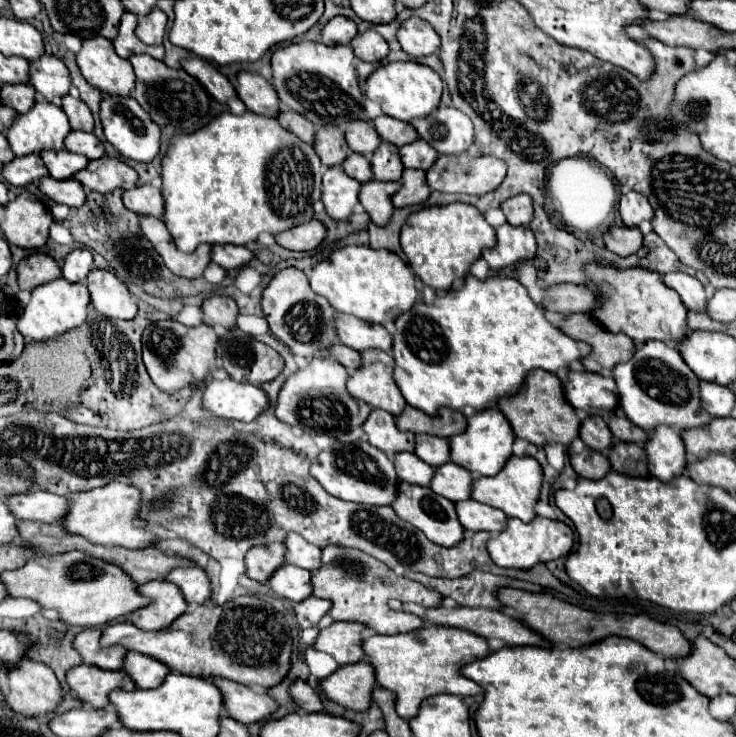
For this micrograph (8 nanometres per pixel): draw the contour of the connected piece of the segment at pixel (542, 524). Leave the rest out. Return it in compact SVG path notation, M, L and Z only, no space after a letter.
M540 516L534 518L530 524L524 524L518 518L508 518L508 528L488 540L488 552L496 566L520 570L528 570L540 562L550 562L558 560L560 556L568 556L572 546L574 546L574 532L568 524Z

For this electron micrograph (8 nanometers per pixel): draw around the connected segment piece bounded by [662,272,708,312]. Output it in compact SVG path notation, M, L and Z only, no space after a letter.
M672 272L672 274L662 276L662 280L664 280L664 284L668 288L672 288L672 290L676 290L680 294L680 298L686 304L688 310L706 312L708 296L706 296L704 286L694 276L688 276L684 272Z

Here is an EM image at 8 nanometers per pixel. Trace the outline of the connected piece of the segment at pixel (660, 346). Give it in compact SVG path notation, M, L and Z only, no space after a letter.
M664 342L638 344L634 356L614 368L614 380L618 384L620 408L632 424L646 432L652 432L662 424L682 432L712 422L712 416L700 406L700 380L674 346Z

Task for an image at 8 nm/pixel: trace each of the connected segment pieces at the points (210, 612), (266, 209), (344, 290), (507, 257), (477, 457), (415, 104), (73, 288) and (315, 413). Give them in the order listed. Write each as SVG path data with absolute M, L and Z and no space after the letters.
M240 596L224 606L200 606L192 614L182 614L166 630L144 632L128 622L116 622L102 630L100 646L124 646L164 662L170 670L192 676L222 676L240 684L270 688L278 684L290 668L292 634L286 616L256 596Z
M222 112L220 116L216 116L208 126L204 126L202 130L194 132L194 134L180 134L176 138L172 138L170 148L166 152L166 156L162 158L162 196L164 196L164 222L174 238L174 244L178 250L182 252L192 252L196 250L196 246L200 244L236 244L236 246L248 246L254 244L258 240L258 236L262 232L268 234L280 234L284 230L292 230L294 226L300 226L304 222L310 222L314 218L314 202L320 200L322 196L322 164L320 158L316 154L316 150L306 144L300 142L300 138L296 138L292 132L284 130L276 118L264 118L258 116L254 112L246 112L242 116L230 114L230 112Z
M346 246L314 266L310 286L316 294L324 296L336 312L350 314L372 324L384 324L394 322L400 314L412 310L418 300L414 280L414 272L398 254L388 250Z
M504 224L504 226L500 226L500 228L496 230L496 238L498 238L496 248L484 250L484 256L482 256L492 270L502 270L502 268L506 268L506 266L516 266L516 264L526 262L526 260L532 260L532 258L536 256L538 246L536 246L534 234L532 234L532 230L530 230L528 226L518 226L518 228L514 228L514 226L510 226L510 224Z
M490 408L490 410L476 412L474 416L468 418L468 428L466 428L464 434L458 434L456 438L450 438L452 462L464 466L474 476L494 476L498 470L504 468L504 464L512 456L514 438L516 436L512 432L512 426L500 410Z
M390 62L386 66L380 66L368 76L366 84L366 98L378 102L384 114L402 122L412 122L412 118L426 118L432 114L432 110L440 106L444 90L442 78L430 66L418 62Z
M64 278L52 280L48 284L42 284L32 290L32 300L24 308L24 314L18 320L18 330L24 338L46 342L60 334L66 334L68 330L74 330L76 326L82 326L88 318L88 306L90 306L90 292L86 284L68 284Z
M312 358L304 370L292 374L278 394L276 416L282 422L304 428L304 432L320 432L328 436L340 436L342 432L362 426L370 414L370 406L352 398L346 390L348 370L332 358Z

